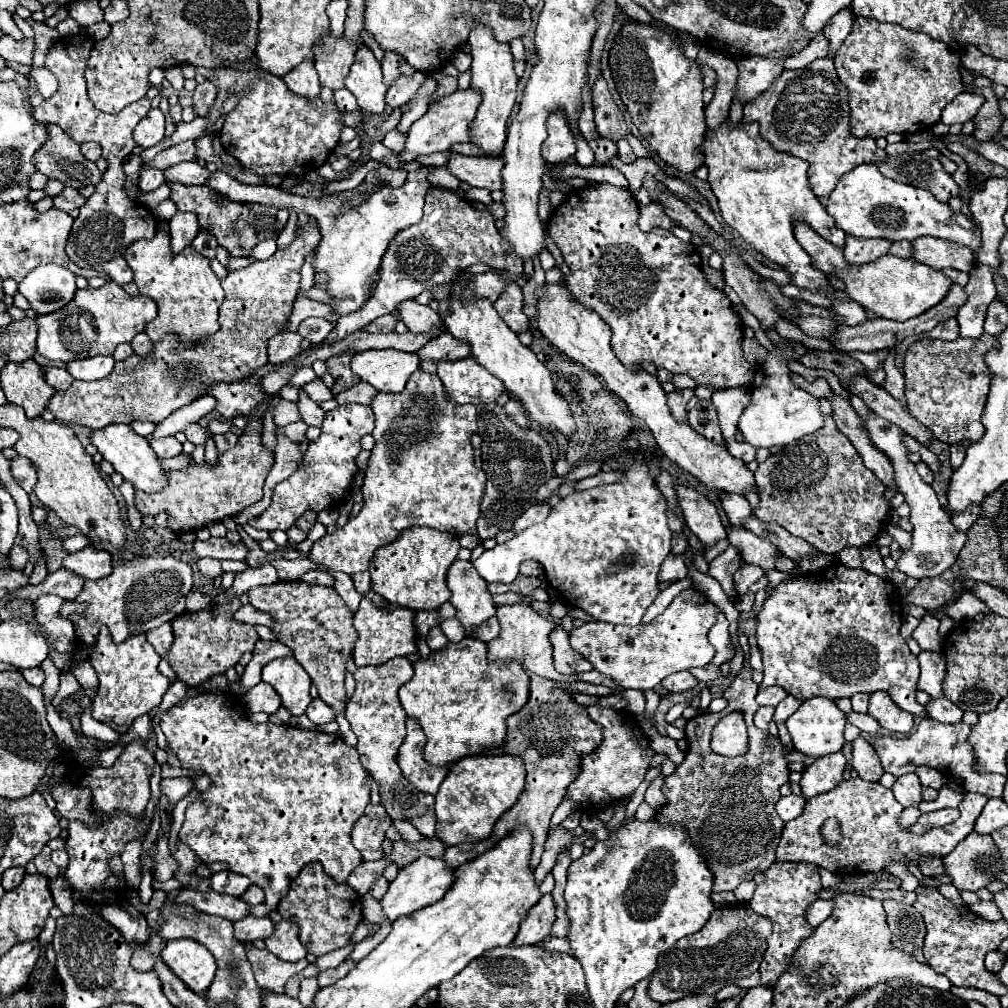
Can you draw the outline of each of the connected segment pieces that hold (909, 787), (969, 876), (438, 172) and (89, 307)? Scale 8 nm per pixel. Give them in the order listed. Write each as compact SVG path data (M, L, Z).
M910 773L910 775L902 775L896 779L894 787L894 797L904 805L904 807L910 807L910 805L918 805L922 799L920 799L920 791L922 791L922 785L918 781L918 775L916 773Z
M976 831L970 833L966 841L958 843L956 849L942 861L946 875L960 893L984 889L988 883L998 879L998 873L1002 873L1002 863L994 839Z
M433 167L433 174L429 180L433 186L456 191L459 188L460 180L452 175L446 167Z
M106 283L100 289L78 289L66 307L36 317L38 353L48 361L62 363L94 355L112 355L116 345L130 343L152 319L156 319L156 301L144 295L132 297L118 283Z

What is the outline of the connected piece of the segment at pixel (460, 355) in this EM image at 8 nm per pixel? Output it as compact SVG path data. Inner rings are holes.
M448 331L440 337L432 339L416 353L422 361L458 361L470 357L470 347L458 339L454 339Z

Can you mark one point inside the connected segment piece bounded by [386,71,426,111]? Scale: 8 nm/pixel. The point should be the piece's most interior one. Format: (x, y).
(401, 92)

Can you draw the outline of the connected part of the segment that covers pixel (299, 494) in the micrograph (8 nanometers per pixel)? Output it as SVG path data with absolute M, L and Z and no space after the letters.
M340 405L328 411L322 423L320 437L310 443L298 469L286 481L274 487L270 507L260 517L250 519L248 523L254 529L264 529L268 533L276 529L288 531L294 525L294 521L310 509L318 513L322 509L340 507L346 501L354 483L354 475L358 471L354 459L360 453L360 439L366 433L372 433L372 429L374 429L374 413L366 405Z

